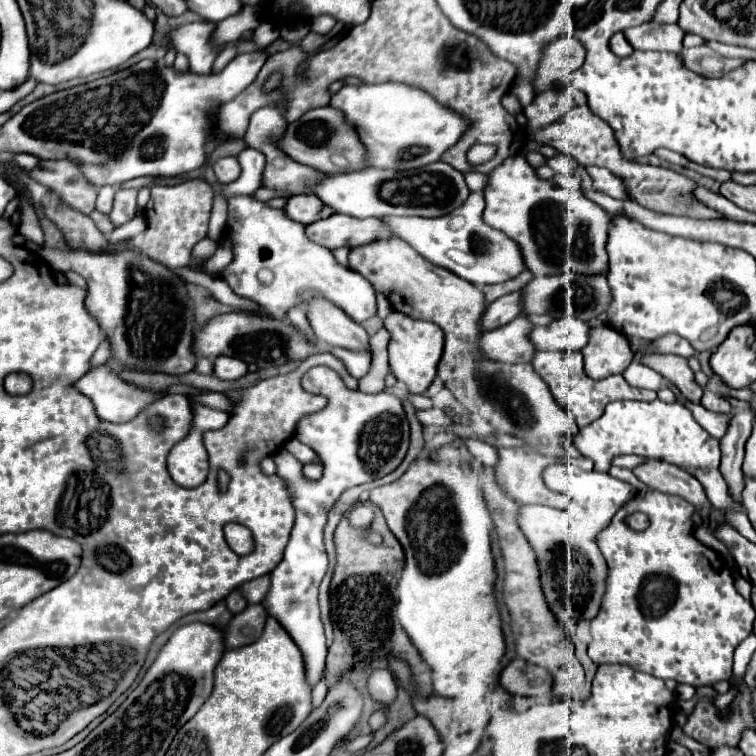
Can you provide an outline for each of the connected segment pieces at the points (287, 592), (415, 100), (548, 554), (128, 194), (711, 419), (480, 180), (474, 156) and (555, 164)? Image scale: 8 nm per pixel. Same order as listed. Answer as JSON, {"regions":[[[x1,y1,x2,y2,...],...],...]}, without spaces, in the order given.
{"regions":[[[326,366,312,368,302,378,302,384,322,384,322,394,328,394,328,406,306,416,306,420,298,424,296,432,298,440,318,452,324,464,324,474,318,482,308,482,302,476,302,464,292,460,286,450,272,456,278,466,278,476,282,476,290,488,292,504,296,508,296,522,284,550,284,558,270,574,272,586,262,604,270,608,270,614,284,624,284,628,294,636,298,648,302,648,302,654,306,656,306,676,314,686,326,664,326,638,318,610,318,586,328,570,328,556,322,538,328,512,344,490,390,474,406,456,410,432,402,402,386,390,378,394,348,390,340,376]],[[400,82,344,86,332,96,330,106,342,110,346,120,356,124,362,144,368,150,368,164,376,168,410,170,432,164,470,128,464,116,436,102,426,90]],[[570,466,570,482,572,482,572,494,568,496,570,504,568,508,548,508,548,506,522,506,522,512,518,514,518,524,522,532,526,532,526,538,530,540,532,548,536,550,538,556,538,566,540,566,540,580,542,580,542,590,546,596,548,606,560,620,584,620,584,618,594,618,598,614,600,606,600,596,604,592,604,578,606,578,606,560,600,554,596,546,596,536,602,532,602,528,608,526,612,516,618,512,618,508,626,502,632,500,636,494,636,488,630,484,612,478,606,472,584,472,580,468]],[[116,188,114,208,110,212,110,220,116,226,122,226,124,222,128,222,128,220,132,220,136,216,136,212,138,212,136,196,138,196,136,188]],[[685,400,683,404,694,412,694,418,698,420,698,424,700,424,704,430,708,430,710,436,714,436,714,438,720,440,720,438,726,434,728,424,730,424,730,418,734,416,732,412,726,414,726,416,720,416,720,414,708,412,701,404,690,404,687,400]],[[466,172,464,178,466,178,466,184,468,184,470,190,484,190,484,186,486,186,486,176,484,174]],[[475,144,467,152,467,160,473,166,486,162,494,157,496,148,492,145]],[[556,154,554,158,546,160,546,164,554,172,560,172,560,174,574,174,574,168,576,168,576,162,570,156,566,156,566,154]]]}

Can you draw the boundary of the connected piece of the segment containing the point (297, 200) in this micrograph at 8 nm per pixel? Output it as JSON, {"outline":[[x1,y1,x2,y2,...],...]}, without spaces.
{"outline":[[298,194,298,196,288,198,284,212,288,212,288,216,292,220,302,222,306,226,310,222,318,222,318,220,334,214,334,210,330,206,326,206,322,200,318,200,314,194]]}

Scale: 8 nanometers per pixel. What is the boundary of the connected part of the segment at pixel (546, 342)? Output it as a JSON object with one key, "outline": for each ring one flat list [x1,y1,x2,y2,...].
{"outline":[[564,316,552,320,548,326,534,326,532,340,538,350,578,352,590,340,590,326,574,316]]}

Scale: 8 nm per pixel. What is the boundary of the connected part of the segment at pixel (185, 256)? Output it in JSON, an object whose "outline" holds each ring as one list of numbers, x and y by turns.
{"outline":[[188,180,178,186,154,186,152,196,150,196,150,208,154,210,154,214,146,216,148,228,142,234,140,250,146,252,146,256,150,256,152,260,160,260,162,264,166,264,170,270,188,266,192,260,194,244,200,242,202,238,206,238,206,234,208,234,208,218,210,218,210,208,212,208,212,188,204,180]]}

